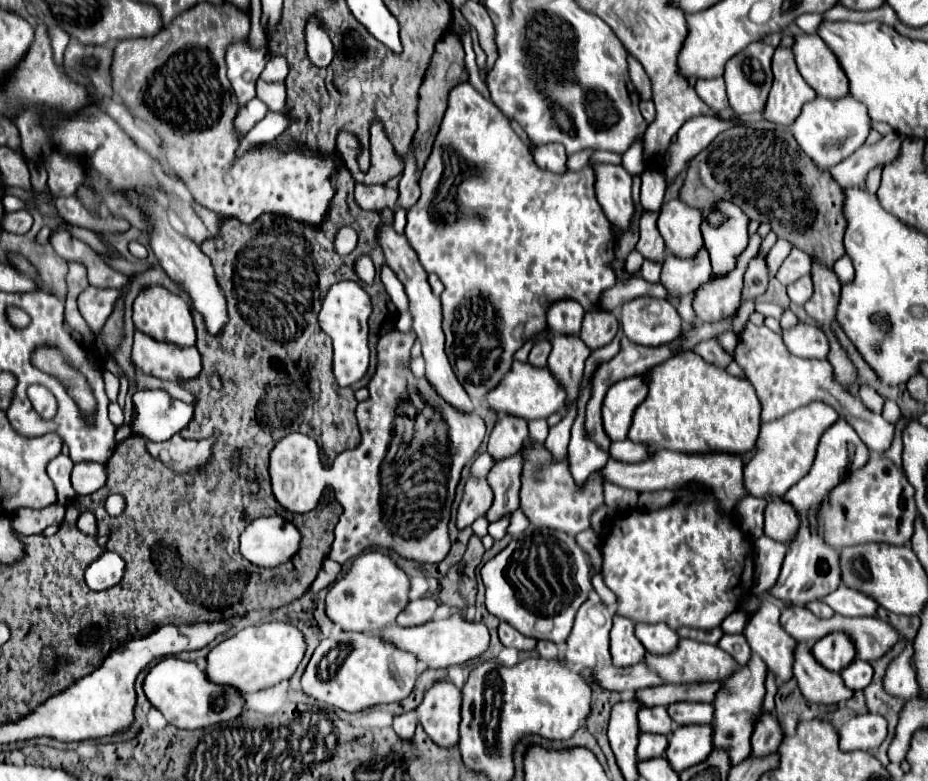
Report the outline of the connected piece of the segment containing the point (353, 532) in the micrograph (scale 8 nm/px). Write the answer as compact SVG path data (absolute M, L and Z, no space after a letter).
M393 330L381 336L377 344L377 372L369 382L371 396L357 406L361 444L355 450L341 452L329 470L329 484L335 490L337 502L343 506L343 514L335 527L335 539L328 557L339 564L373 546L391 548L399 556L419 564L437 564L451 548L447 522L455 488L459 484L463 466L477 454L483 442L485 424L477 414L461 414L451 408L433 392L425 378L417 380L411 370L403 368L403 364L409 362L413 342L413 332Z

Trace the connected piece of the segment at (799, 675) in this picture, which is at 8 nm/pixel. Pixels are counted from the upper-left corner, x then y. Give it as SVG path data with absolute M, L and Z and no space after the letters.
M797 642L795 646L795 660L793 660L793 676L803 692L803 696L811 702L819 702L819 704L839 704L839 702L845 702L853 696L853 692L849 688L845 688L843 684L843 678L827 668L823 668L815 656L811 654L811 648L807 648L805 642Z

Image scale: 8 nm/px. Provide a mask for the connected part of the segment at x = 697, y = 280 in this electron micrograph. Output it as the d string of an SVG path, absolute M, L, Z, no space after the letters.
M703 248L695 260L681 260L677 256L669 256L661 270L661 284L667 288L667 300L677 304L681 296L695 292L703 286L703 276L711 274L711 260L707 250Z

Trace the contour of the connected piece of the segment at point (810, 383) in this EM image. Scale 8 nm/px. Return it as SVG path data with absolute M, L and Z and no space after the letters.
M751 322L747 324L747 328L739 334L735 362L739 364L739 368L743 368L745 380L749 380L757 390L757 396L761 400L761 422L777 420L801 406L823 400L839 412L839 418L855 428L855 432L871 452L881 454L891 446L895 428L887 420L883 420L881 414L867 410L859 396L853 396L841 382L837 382L833 376L833 366L827 360L807 360L793 356L785 348L781 336L771 332L767 326L755 326Z

